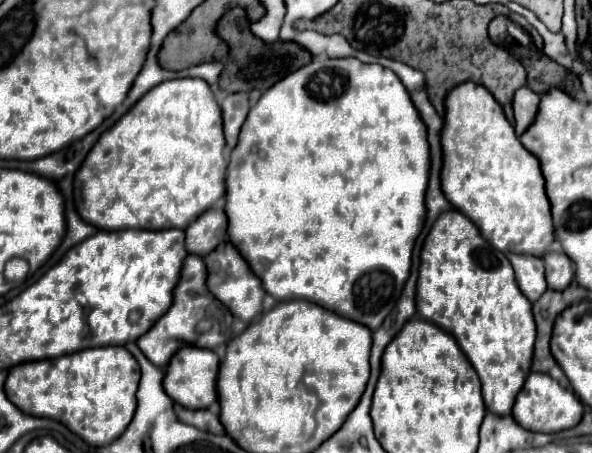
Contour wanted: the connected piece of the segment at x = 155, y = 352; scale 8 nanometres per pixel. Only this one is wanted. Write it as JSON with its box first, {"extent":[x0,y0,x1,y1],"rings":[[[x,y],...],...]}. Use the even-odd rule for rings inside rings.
{"extent":[138,255,234,369],"rings":[[[188,255],[184,259],[180,281],[174,289],[172,307],[166,311],[166,315],[162,315],[152,325],[152,329],[148,333],[144,333],[138,339],[138,347],[156,367],[164,369],[164,365],[168,365],[168,361],[172,359],[172,353],[176,353],[176,349],[182,349],[184,345],[214,349],[216,345],[228,343],[232,339],[232,321],[234,321],[234,317],[232,317],[230,309],[224,303],[220,303],[216,297],[212,297],[212,293],[208,293],[204,257]]]}

